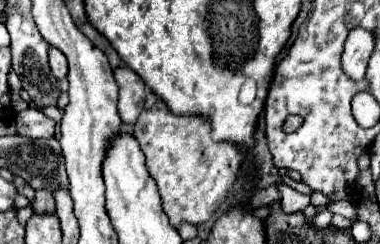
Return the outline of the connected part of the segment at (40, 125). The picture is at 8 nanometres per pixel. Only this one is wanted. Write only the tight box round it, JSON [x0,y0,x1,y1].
[16,107,54,139]

